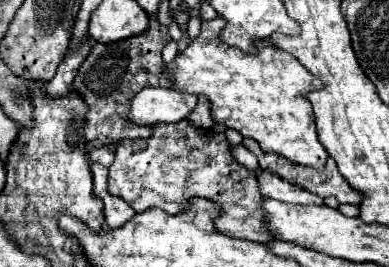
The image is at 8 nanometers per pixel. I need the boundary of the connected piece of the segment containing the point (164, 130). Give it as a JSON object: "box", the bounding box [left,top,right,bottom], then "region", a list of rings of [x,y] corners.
{"box":[108,120,272,242],"region":[[[180,120],[178,124],[156,124],[148,138],[118,142],[116,160],[110,166],[108,192],[126,200],[136,212],[162,208],[168,214],[186,208],[186,200],[202,196],[222,208],[222,214],[214,218],[216,230],[232,238],[268,242],[272,236],[264,226],[260,208],[262,194],[258,190],[256,174],[246,170],[230,154],[228,146],[222,132],[196,128],[188,120]]]}

